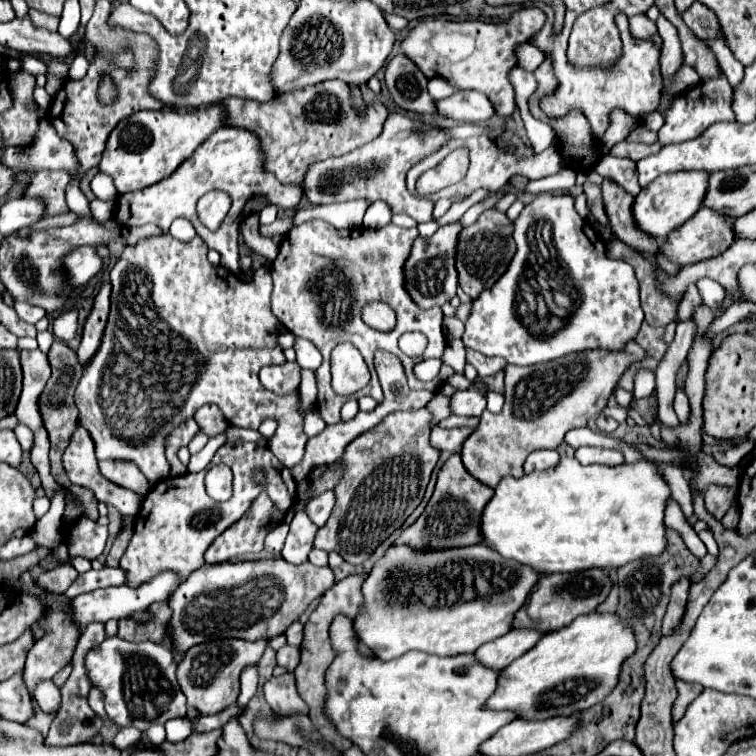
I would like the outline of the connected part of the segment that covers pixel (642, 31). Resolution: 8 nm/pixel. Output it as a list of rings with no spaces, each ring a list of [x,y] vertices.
[[[635,16],[635,18],[629,18],[629,32],[633,38],[651,38],[655,42],[659,42],[661,46],[661,38],[655,30],[655,22],[651,22],[647,16]]]

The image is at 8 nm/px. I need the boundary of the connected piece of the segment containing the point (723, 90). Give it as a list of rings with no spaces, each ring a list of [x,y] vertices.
[[[719,70],[717,76],[703,78],[697,86],[693,86],[691,90],[673,98],[673,104],[665,114],[665,124],[659,130],[659,144],[667,146],[667,144],[685,142],[685,140],[697,138],[707,126],[711,126],[715,122],[733,122],[735,112],[731,106],[733,106],[733,90],[727,82],[725,72]]]

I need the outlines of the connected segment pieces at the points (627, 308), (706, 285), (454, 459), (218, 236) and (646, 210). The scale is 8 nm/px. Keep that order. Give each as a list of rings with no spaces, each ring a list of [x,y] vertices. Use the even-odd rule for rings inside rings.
[[[539,194],[533,202],[529,202],[523,208],[519,218],[513,222],[513,238],[517,242],[517,252],[511,264],[507,266],[505,274],[495,282],[493,288],[485,288],[471,302],[471,314],[465,320],[465,332],[461,338],[467,348],[473,348],[485,356],[501,356],[507,360],[507,364],[529,366],[537,362],[555,360],[573,352],[597,348],[607,352],[621,352],[627,346],[627,342],[631,342],[637,336],[643,322],[643,310],[639,306],[639,284],[635,280],[633,268],[627,266],[627,262],[611,260],[607,256],[605,242],[597,236],[593,226],[589,226],[587,220],[583,220],[573,208],[571,194]],[[537,220],[547,220],[551,222],[551,226],[547,226],[547,222]],[[551,228],[553,246],[551,242],[547,242],[547,238],[543,238],[543,230]],[[563,270],[567,270],[567,274],[563,274]],[[537,272],[547,272],[549,278],[575,286],[571,286],[573,296],[567,322],[561,328],[555,328],[555,334],[535,336],[531,328],[519,322],[519,278],[523,276],[521,282],[529,282],[529,278],[537,278]]]
[[[701,278],[697,282],[697,288],[699,288],[699,294],[703,298],[703,304],[711,310],[719,310],[725,302],[725,290],[717,284],[717,282],[711,282],[711,280],[705,280]]]
[[[453,454],[439,470],[435,492],[425,508],[425,512],[417,518],[415,524],[403,530],[399,542],[411,544],[415,548],[455,548],[455,546],[471,546],[479,544],[479,514],[483,506],[491,500],[493,488],[475,480],[463,466],[461,454]]]
[[[219,128],[203,144],[199,144],[199,148],[187,160],[183,160],[171,176],[163,178],[163,182],[131,194],[123,194],[117,204],[115,220],[121,226],[143,226],[151,222],[163,232],[169,232],[171,222],[183,216],[193,222],[197,234],[207,242],[207,246],[221,254],[221,266],[237,274],[239,224],[245,216],[257,210],[261,196],[267,196],[269,204],[289,210],[299,204],[301,186],[283,186],[273,174],[267,174],[263,170],[263,152],[259,150],[259,142],[251,132],[239,128]],[[209,190],[223,190],[231,196],[231,210],[227,212],[225,224],[221,224],[219,230],[209,230],[197,217],[197,202]]]
[[[675,172],[659,176],[651,186],[643,188],[633,202],[637,228],[653,238],[665,238],[671,230],[685,224],[701,208],[707,192],[707,178],[709,176],[703,172]]]

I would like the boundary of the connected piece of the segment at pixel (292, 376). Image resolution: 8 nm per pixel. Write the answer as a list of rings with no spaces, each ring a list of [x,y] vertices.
[[[296,362],[279,366],[266,366],[261,370],[261,384],[277,394],[286,394],[299,389],[301,378],[296,371]]]

